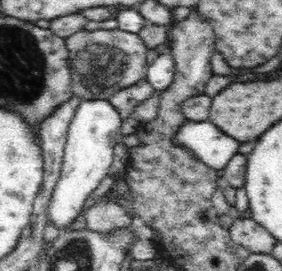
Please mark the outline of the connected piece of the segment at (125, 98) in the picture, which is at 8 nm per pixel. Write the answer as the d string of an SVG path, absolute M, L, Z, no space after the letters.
M143 80L121 89L121 91L112 95L108 102L115 108L121 121L127 121L127 119L133 117L135 107L139 107L143 101L147 101L153 95L157 95L157 91L147 80Z

